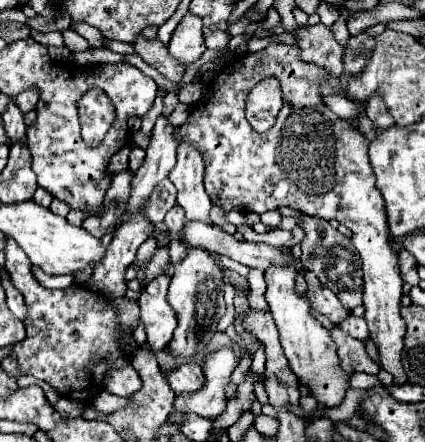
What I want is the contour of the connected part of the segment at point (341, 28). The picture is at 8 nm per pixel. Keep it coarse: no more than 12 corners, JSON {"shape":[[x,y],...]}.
{"shape":[[346,21],[332,27],[334,37],[342,47],[350,38]]}

